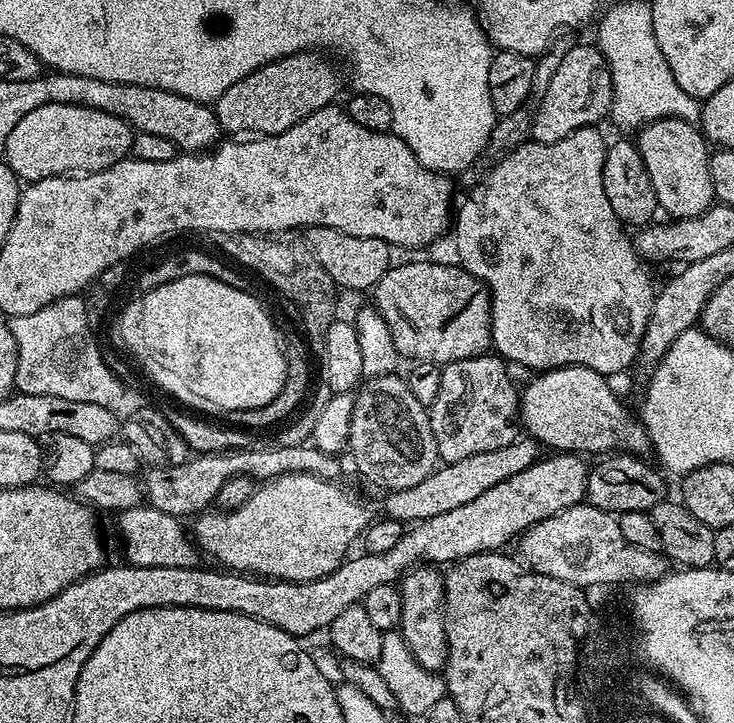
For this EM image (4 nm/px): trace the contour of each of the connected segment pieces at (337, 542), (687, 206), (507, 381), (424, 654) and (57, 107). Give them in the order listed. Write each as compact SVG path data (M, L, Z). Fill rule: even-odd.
M288 472L274 480L261 483L256 493L238 510L222 512L205 510L195 517L190 532L194 543L205 557L225 569L251 574L257 578L273 580L321 580L326 574L343 564L349 555L348 547L363 537L370 523L368 508L356 496L351 496L336 482L322 476L311 476L309 472Z
M671 116L645 124L634 143L646 162L650 186L654 186L659 211L669 212L672 220L694 218L714 203L714 186L710 182L710 144L703 131L691 120Z
M496 354L471 356L443 365L438 398L428 408L437 457L443 463L462 462L482 450L510 446L518 438L520 392L518 384L507 374L505 361Z
M417 566L404 573L398 587L402 594L402 618L398 629L424 667L439 673L448 663L448 639L444 633L444 577L436 566Z
M47 104L38 106L38 110L30 110L30 114L21 118L18 126L10 130L10 138L6 138L6 146L2 149L2 160L10 166L12 173L24 182L65 174L97 172L114 166L131 153L133 135L132 127L122 118L114 118L114 114L73 104Z

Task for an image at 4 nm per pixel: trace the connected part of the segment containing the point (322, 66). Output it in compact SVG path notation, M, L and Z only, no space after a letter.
M316 50L295 52L246 74L214 101L217 122L228 134L277 136L290 130L314 110L322 110L337 99L340 80L327 58Z

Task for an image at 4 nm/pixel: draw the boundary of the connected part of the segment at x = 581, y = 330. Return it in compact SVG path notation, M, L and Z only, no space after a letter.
M596 126L579 128L566 138L558 138L558 142L538 144L527 142L501 155L496 165L473 186L464 201L459 201L454 212L454 232L456 228L456 252L460 255L459 267L462 267L474 278L478 278L492 295L492 348L505 361L520 362L529 370L547 370L549 368L589 368L609 378L623 368L631 369L640 355L640 343L652 313L654 287L648 277L645 261L636 253L636 246L629 229L614 214L614 206L610 206L610 198L606 198L606 186L602 186L602 170L604 159L608 153L608 144L601 129Z

